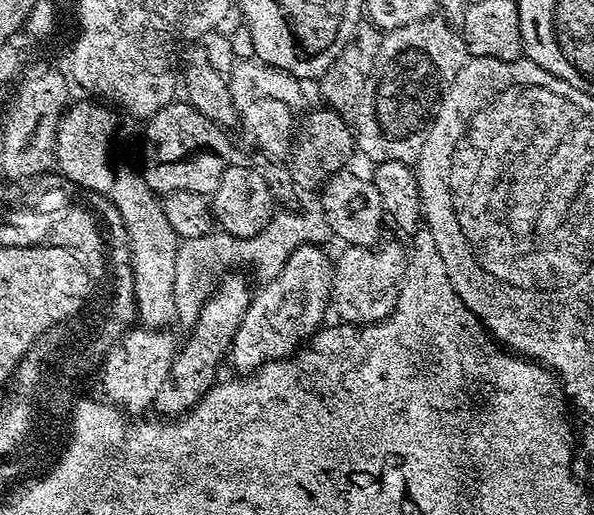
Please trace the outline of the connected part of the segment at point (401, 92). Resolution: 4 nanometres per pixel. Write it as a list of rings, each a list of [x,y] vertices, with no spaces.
[[[440,16],[421,19],[406,27],[388,31],[381,39],[381,47],[374,64],[373,75],[363,93],[362,102],[355,115],[355,146],[370,158],[370,163],[399,160],[410,164],[416,163],[425,150],[425,141],[429,129],[433,127],[433,119],[445,91],[459,76],[459,72],[469,61],[471,55],[464,37],[457,34]]]

